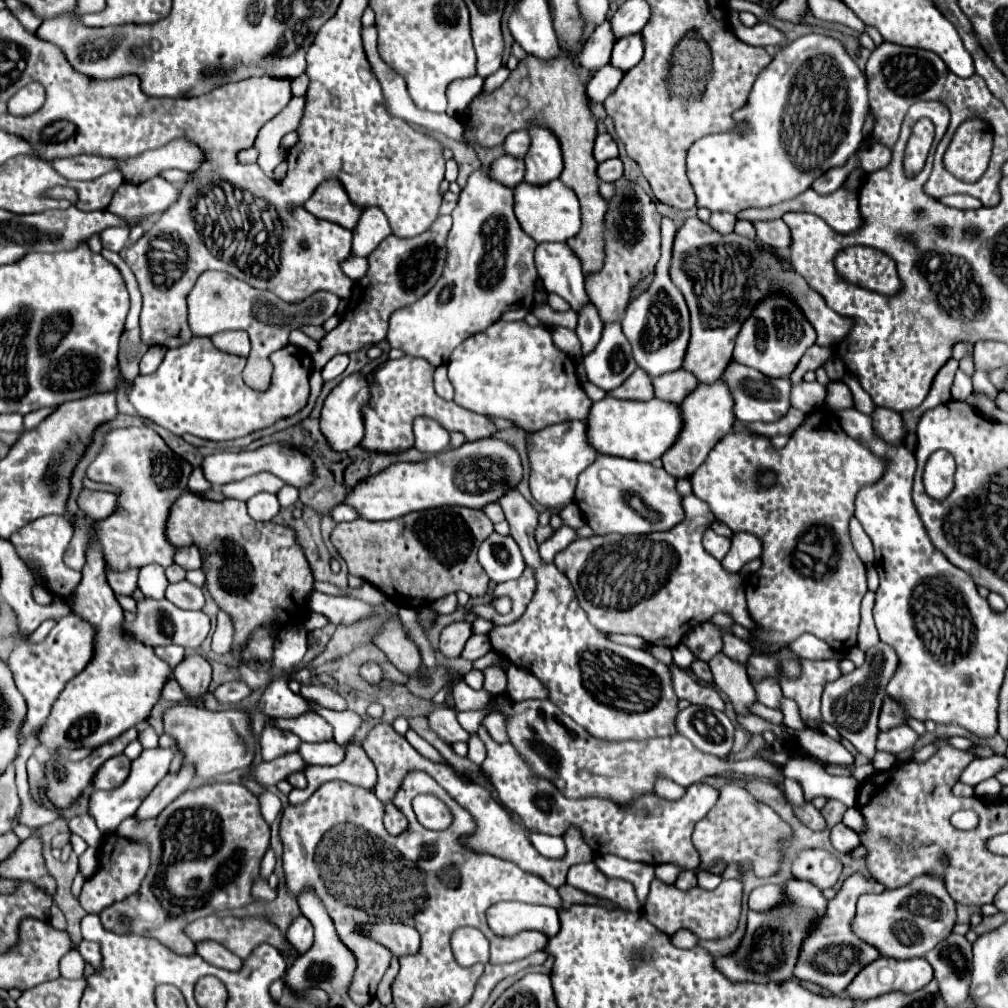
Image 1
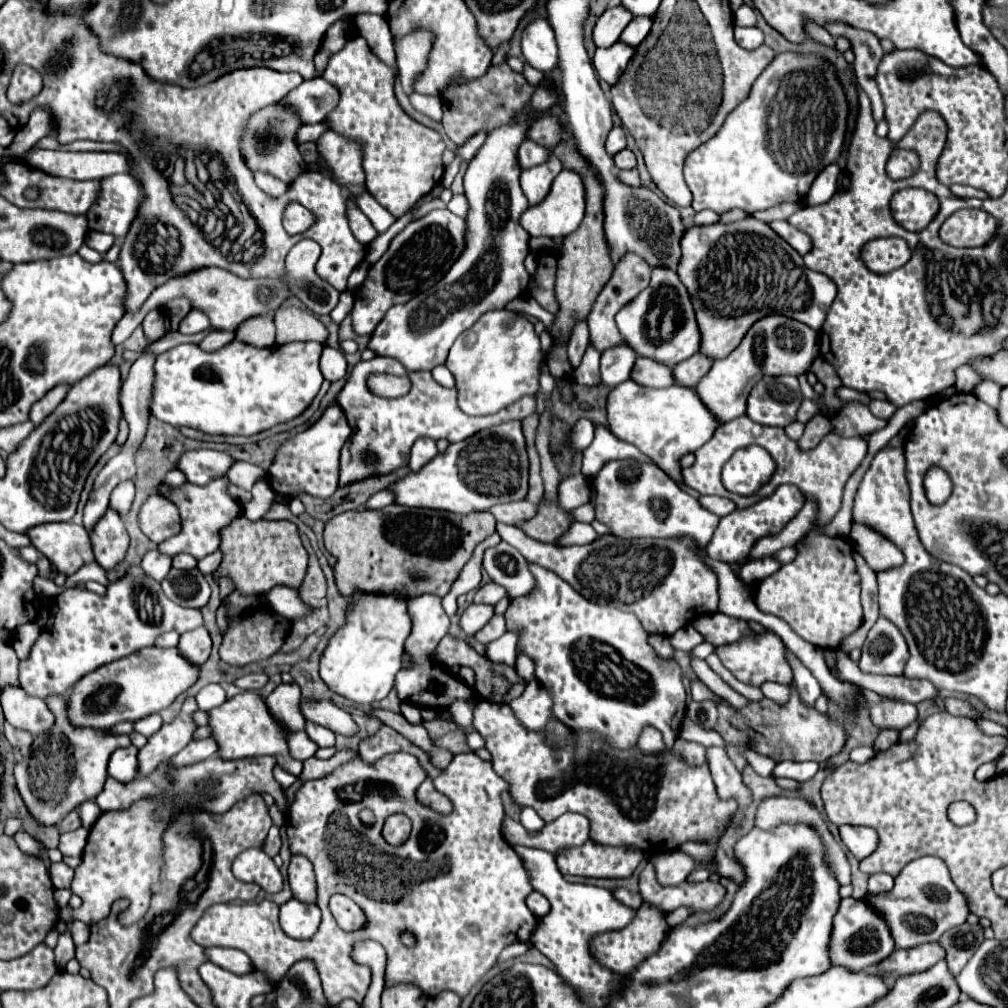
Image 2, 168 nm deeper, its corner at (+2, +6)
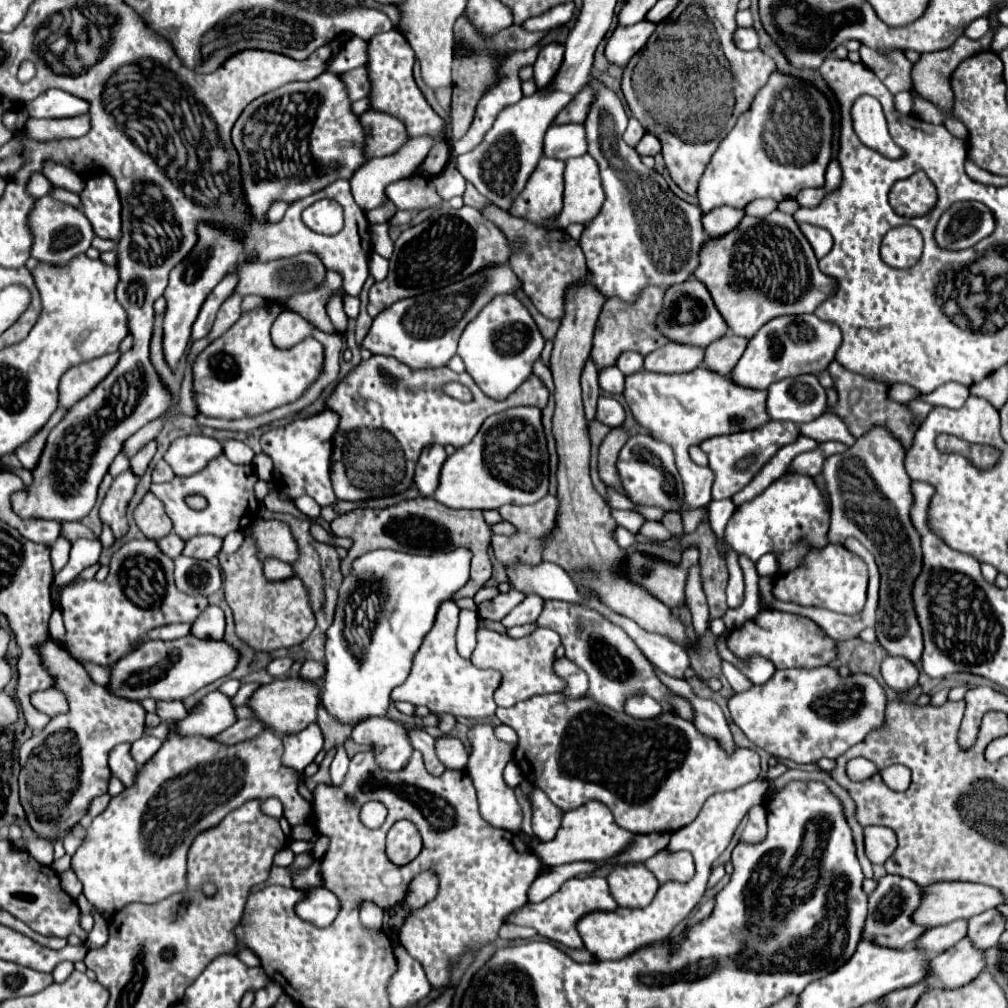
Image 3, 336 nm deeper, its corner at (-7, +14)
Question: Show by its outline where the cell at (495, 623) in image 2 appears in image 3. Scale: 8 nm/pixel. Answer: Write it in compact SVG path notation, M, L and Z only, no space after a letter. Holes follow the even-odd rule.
M529 595L529 597L525 597L507 617L503 617L501 623L503 623L505 629L509 629L509 627L513 627L513 625L533 623L533 621L539 617L541 609L543 609L543 599L537 597L537 595Z

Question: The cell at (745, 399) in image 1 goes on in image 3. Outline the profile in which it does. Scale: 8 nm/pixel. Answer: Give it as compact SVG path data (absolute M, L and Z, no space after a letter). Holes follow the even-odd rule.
M815 375L787 377L767 389L767 413L777 421L793 421L801 425L819 417L825 407L825 389Z

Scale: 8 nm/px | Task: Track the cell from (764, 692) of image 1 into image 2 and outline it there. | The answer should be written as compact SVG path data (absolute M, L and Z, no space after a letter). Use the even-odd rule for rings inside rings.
M770 629L768 631L762 631L762 633L756 633L756 635L748 635L748 637L736 641L736 643L730 643L730 645L722 645L716 649L716 655L720 657L722 665L742 683L748 683L748 685L756 685L760 687L764 681L774 681L774 683L782 683L782 685L790 685L792 683L792 667L786 659L786 649L784 649L784 643L782 639L772 633Z

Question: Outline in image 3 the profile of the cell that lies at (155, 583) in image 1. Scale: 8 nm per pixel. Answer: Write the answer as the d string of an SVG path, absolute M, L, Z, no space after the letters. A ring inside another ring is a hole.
M169 533L167 537L159 539L159 541L157 541L157 545L159 545L159 549L161 549L167 557L175 559L175 557L179 557L179 555L181 555L185 541L183 541L183 539L179 539L175 533Z

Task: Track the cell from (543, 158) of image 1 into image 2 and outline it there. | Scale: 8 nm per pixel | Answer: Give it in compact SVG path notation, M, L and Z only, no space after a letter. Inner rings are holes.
M556 157L554 161L546 161L546 165L538 165L522 171L520 185L530 205L538 205L550 193L552 181L560 171L562 171L562 163Z

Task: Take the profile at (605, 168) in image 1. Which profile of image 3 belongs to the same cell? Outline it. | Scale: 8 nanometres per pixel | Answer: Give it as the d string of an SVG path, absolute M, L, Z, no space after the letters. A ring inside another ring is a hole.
M647 133L647 135L637 143L635 151L637 151L639 155L657 155L657 153L661 151L661 145L659 145L659 141L657 141L655 135Z

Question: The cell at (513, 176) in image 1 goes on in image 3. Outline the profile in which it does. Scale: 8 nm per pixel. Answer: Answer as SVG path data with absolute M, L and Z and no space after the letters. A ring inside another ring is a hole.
M567 123L567 125L551 125L543 143L545 157L555 157L567 161L571 157L581 157L587 153L587 141L583 151L583 125Z

